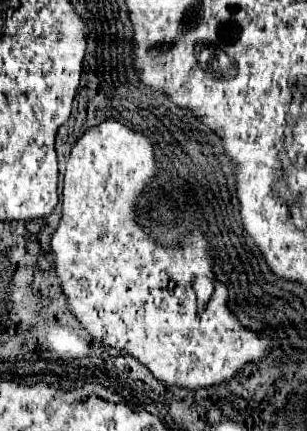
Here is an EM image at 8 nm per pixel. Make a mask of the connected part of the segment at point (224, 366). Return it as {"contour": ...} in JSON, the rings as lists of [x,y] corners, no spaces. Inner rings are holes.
{"contour":[[[107,119],[87,129],[75,141],[67,159],[63,213],[57,229],[51,235],[51,251],[69,309],[95,341],[99,341],[103,347],[131,355],[161,383],[195,391],[227,383],[247,363],[259,363],[265,359],[271,351],[271,339],[239,323],[229,307],[227,289],[215,289],[205,311],[199,313],[191,283],[199,275],[215,279],[209,239],[199,229],[193,229],[177,241],[181,257],[167,257],[167,251],[161,251],[161,245],[157,245],[147,229],[139,223],[135,209],[137,197],[151,185],[159,171],[161,167],[151,141],[139,131],[125,127],[119,119]]]}

